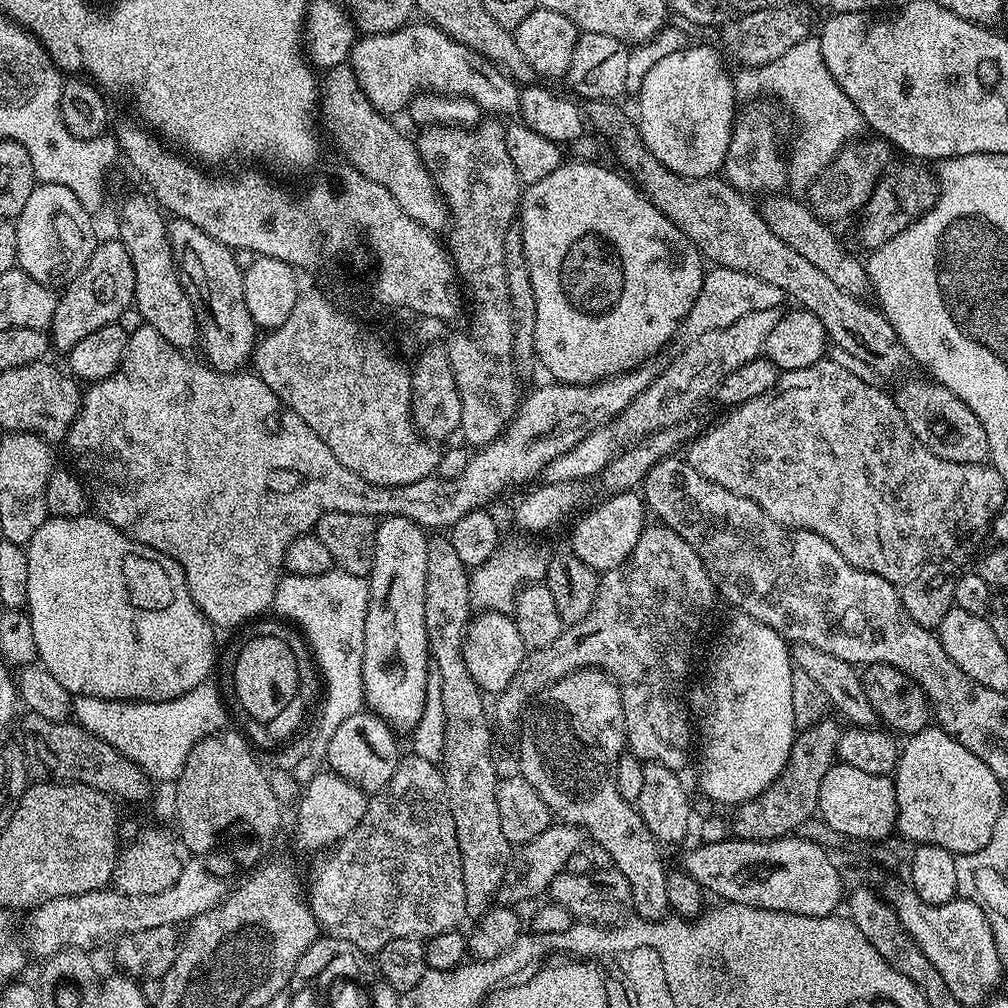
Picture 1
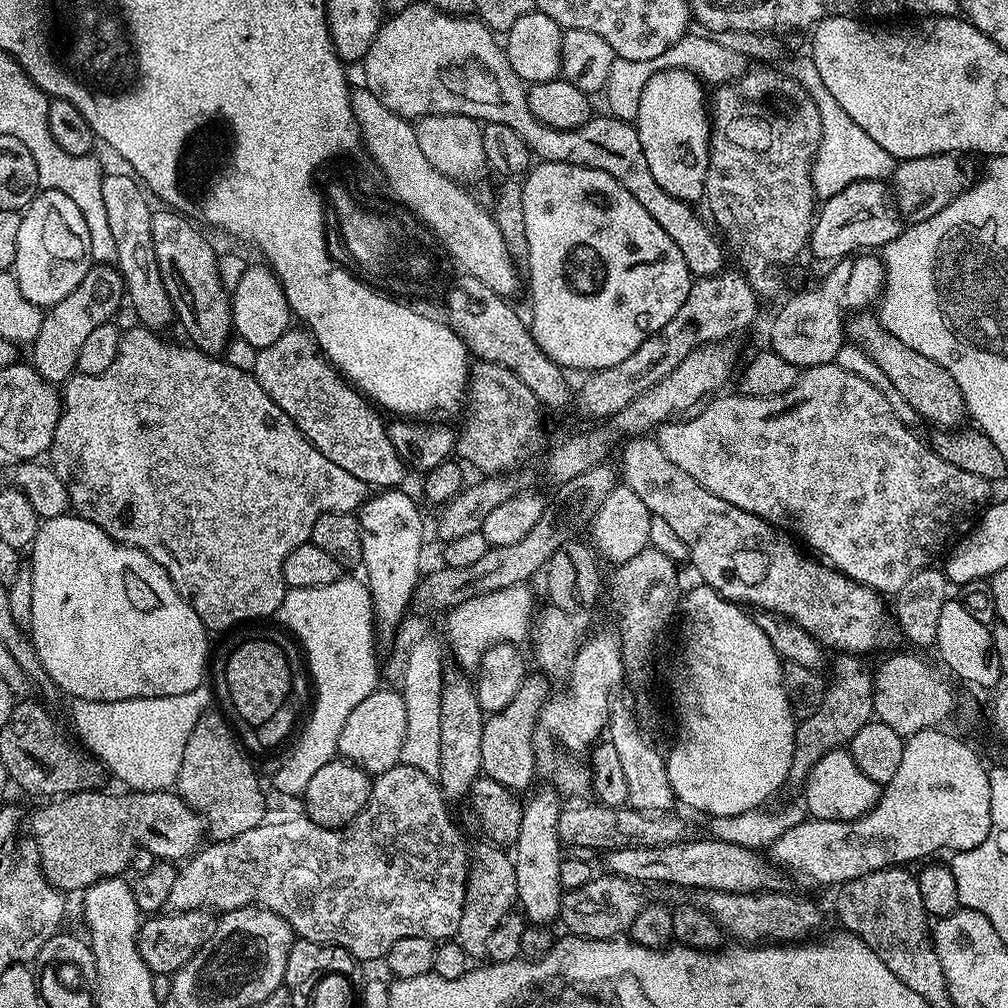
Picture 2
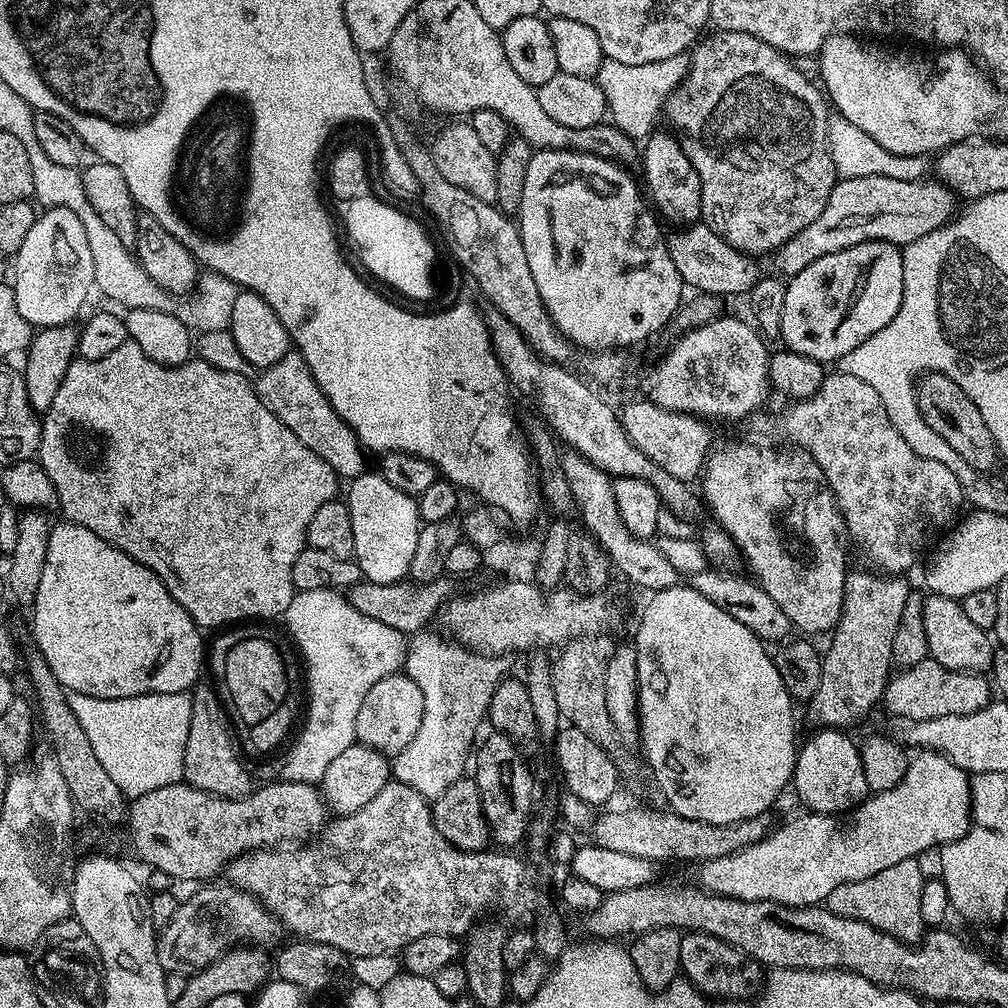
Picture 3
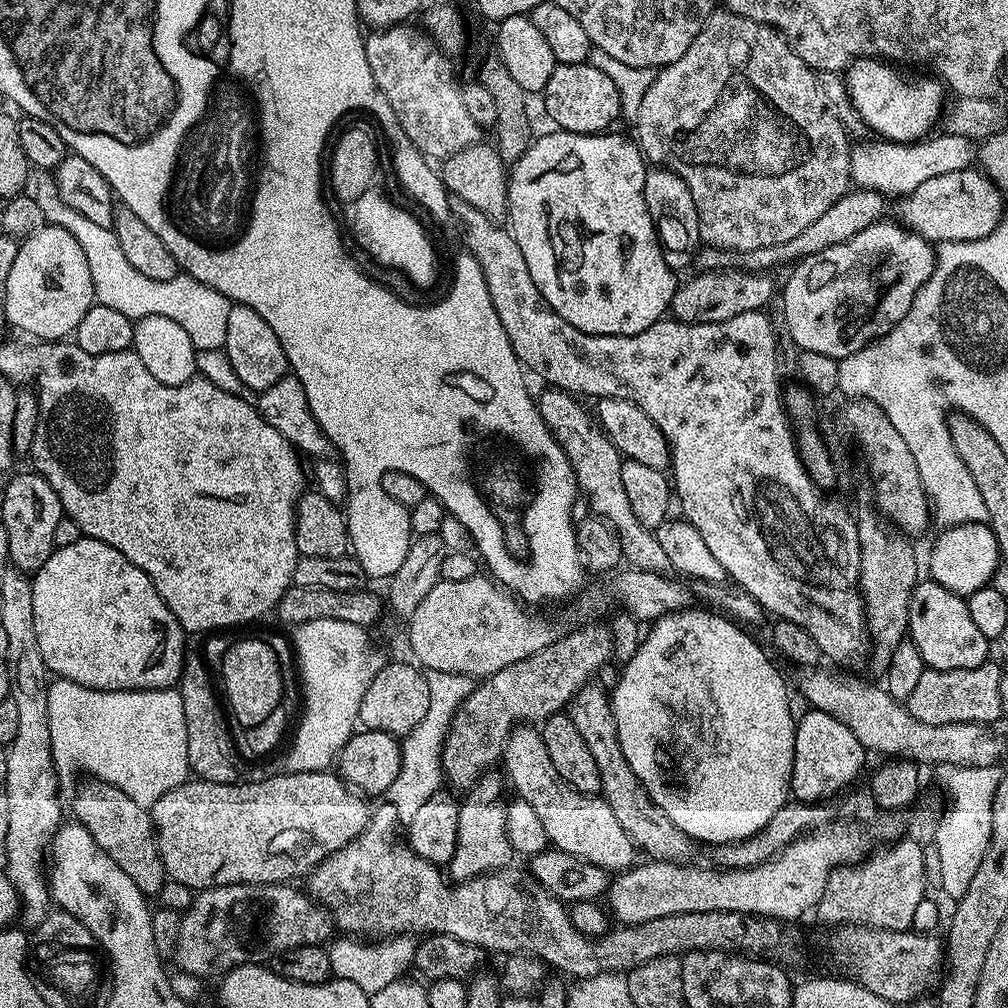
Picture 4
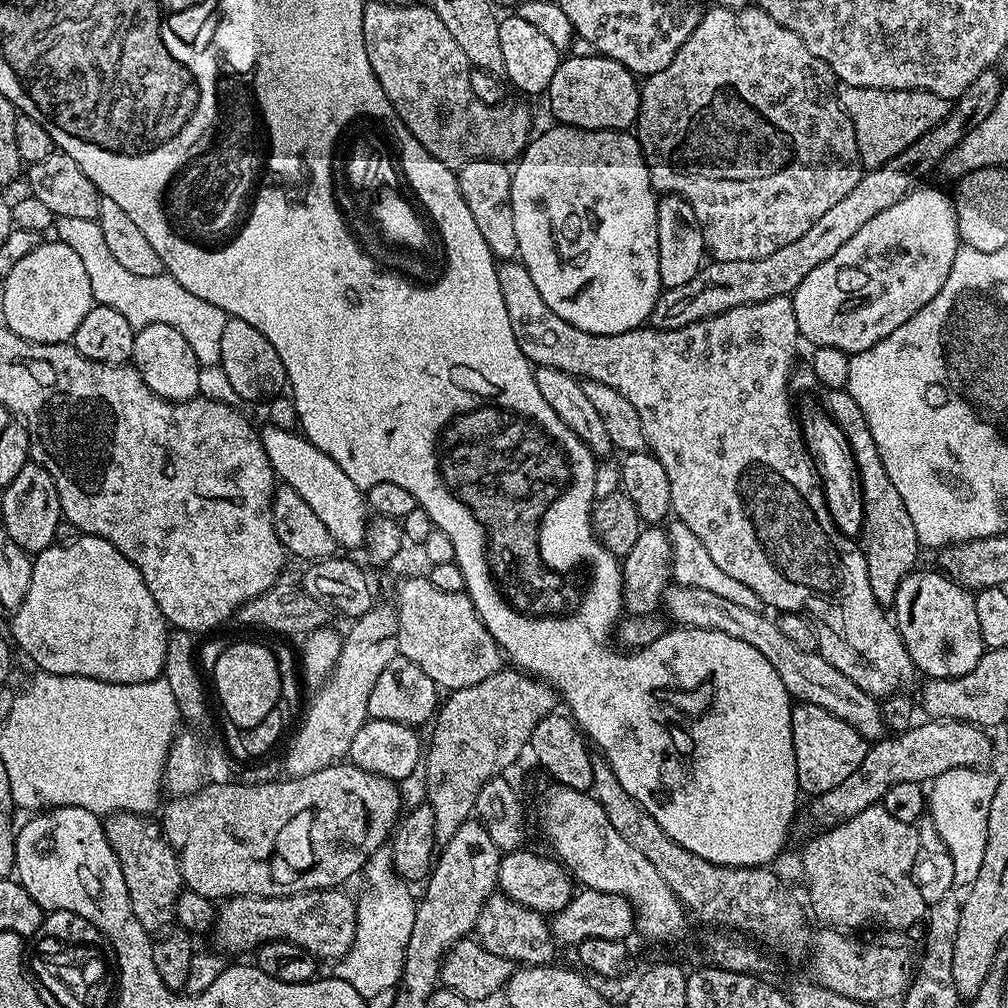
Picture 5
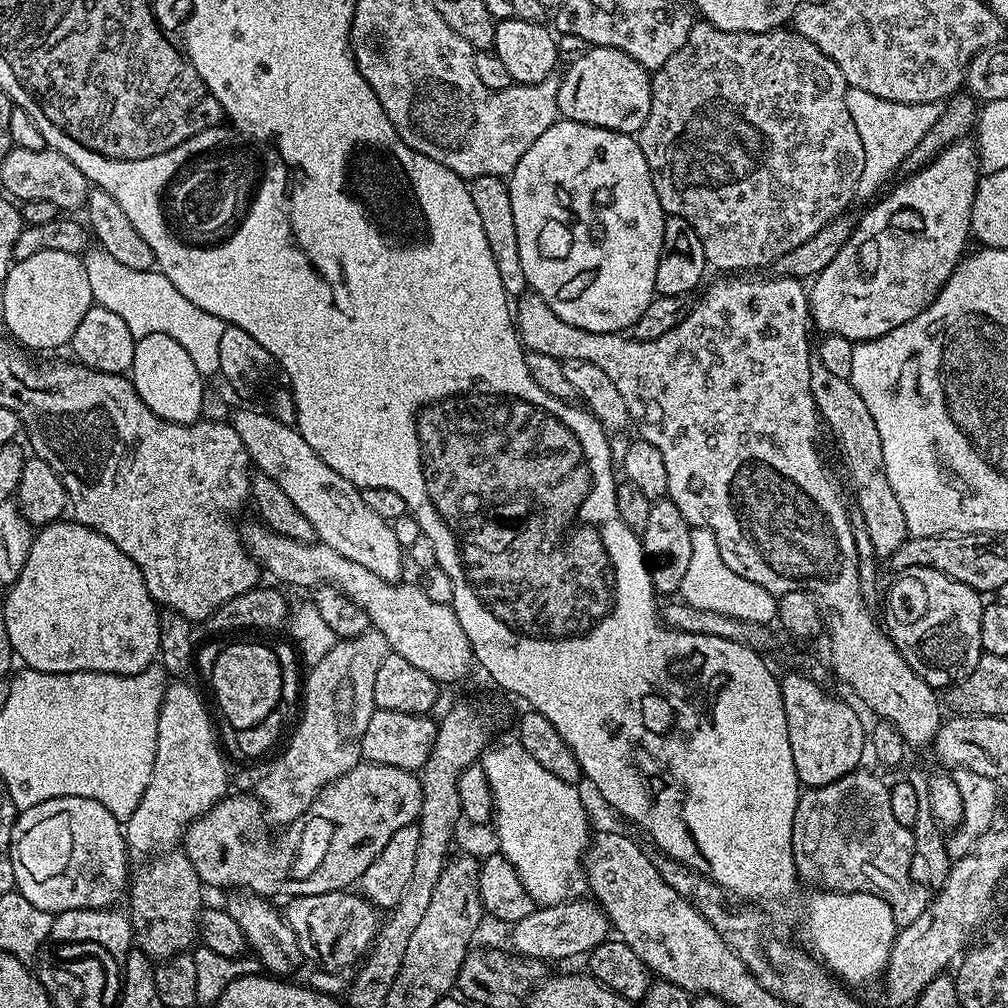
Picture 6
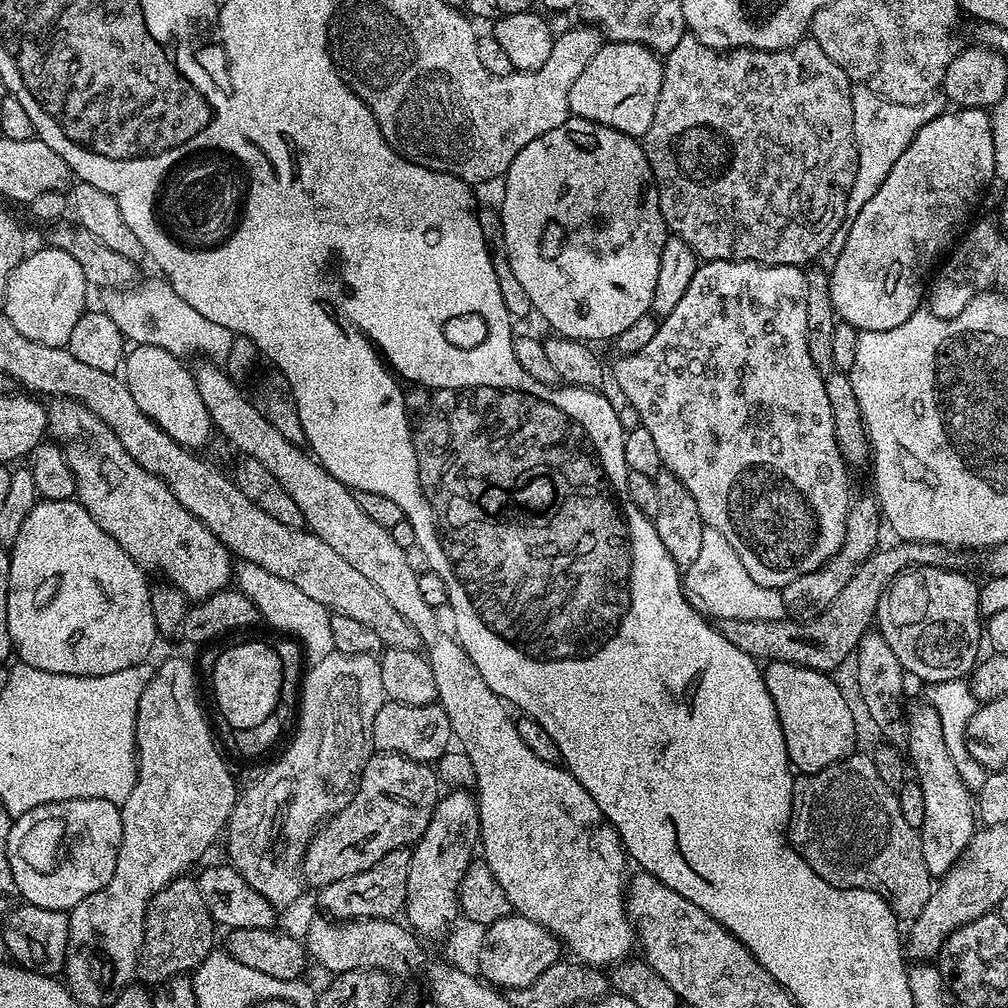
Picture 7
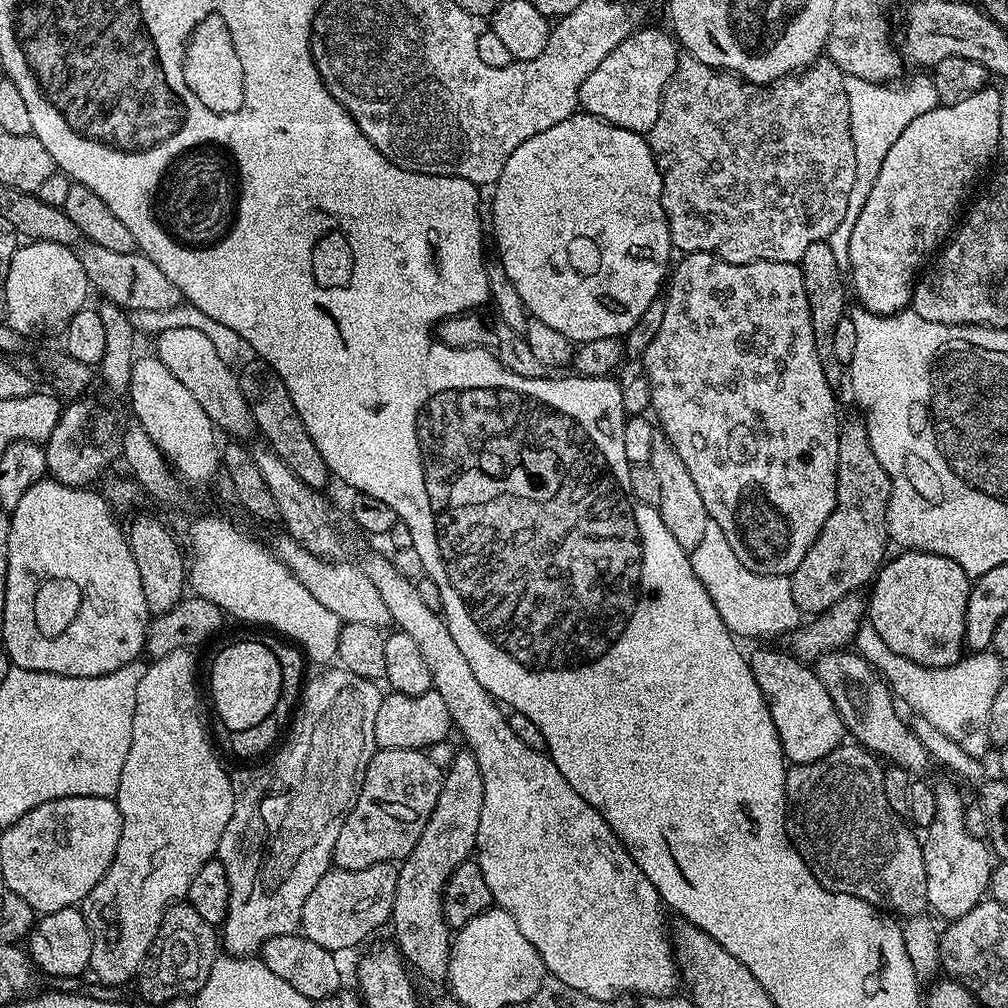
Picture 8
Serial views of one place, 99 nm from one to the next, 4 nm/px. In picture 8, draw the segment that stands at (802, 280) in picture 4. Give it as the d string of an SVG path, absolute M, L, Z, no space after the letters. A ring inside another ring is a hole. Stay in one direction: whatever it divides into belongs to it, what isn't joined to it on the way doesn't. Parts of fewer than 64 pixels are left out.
M992 87L917 116L887 151L850 239L850 288L867 312L892 316L911 305L912 289L922 269L957 227L960 203L984 167L998 156L1000 88Z

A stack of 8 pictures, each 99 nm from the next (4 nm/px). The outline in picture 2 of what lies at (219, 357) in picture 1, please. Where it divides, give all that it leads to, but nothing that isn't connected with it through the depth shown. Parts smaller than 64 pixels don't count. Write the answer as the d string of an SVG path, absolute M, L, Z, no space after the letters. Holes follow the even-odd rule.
M171 210L163 211L153 211L150 234L154 234L154 254L158 254L158 270L162 272L162 282L172 299L175 315L178 320L184 323L184 328L188 331L189 338L192 339L189 341L201 352L209 354L223 353L234 336L234 329L230 292L220 280L218 252L215 252L208 245L207 238L200 233L203 231L188 217L181 216L180 213Z

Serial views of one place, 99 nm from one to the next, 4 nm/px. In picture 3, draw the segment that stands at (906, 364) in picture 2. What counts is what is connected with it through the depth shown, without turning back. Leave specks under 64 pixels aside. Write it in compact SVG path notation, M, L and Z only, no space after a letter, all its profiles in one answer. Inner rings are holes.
M925 372L916 380L916 401L926 423L955 449L955 453L960 454L974 470L983 474L991 473L991 468L998 461L996 443L978 406L970 402L970 394L966 394L958 382L946 378L946 374L941 372Z

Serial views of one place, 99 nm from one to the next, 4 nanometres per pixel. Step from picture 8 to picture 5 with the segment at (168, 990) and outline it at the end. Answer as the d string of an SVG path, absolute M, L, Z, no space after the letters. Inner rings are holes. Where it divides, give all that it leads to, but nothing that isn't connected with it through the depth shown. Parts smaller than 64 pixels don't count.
M113 812L105 815L103 821L110 850L114 850L118 866L122 866L122 878L126 878L126 890L130 894L130 910L134 910L134 918L138 918L138 922L142 922L142 926L150 933L167 929L173 923L175 900L185 883L176 852L168 845L161 825L139 812Z

